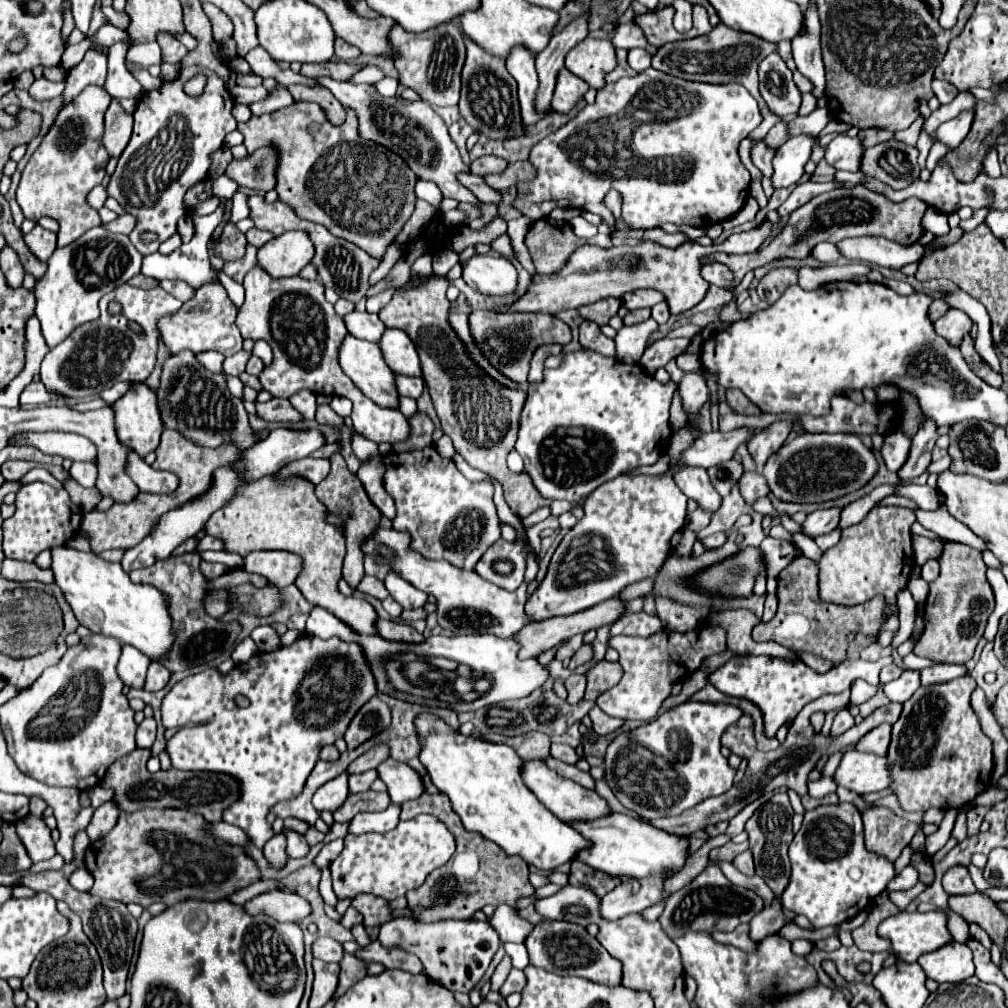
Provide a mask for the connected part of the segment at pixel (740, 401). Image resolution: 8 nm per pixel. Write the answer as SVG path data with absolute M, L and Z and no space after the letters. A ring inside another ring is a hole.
M729 389L729 391L725 393L725 397L727 397L729 407L731 407L735 413L745 413L747 407L749 407L749 403L751 403L739 389Z

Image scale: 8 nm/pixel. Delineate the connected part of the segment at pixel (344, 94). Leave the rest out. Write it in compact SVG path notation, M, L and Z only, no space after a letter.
M327 77L317 79L319 85L327 87L335 99L357 113L359 119L359 135L367 141L375 141L389 151L395 151L399 157L405 159L405 163L411 167L411 171L421 177L423 181L433 181L443 195L453 197L457 201L471 201L479 203L475 195L467 187L463 187L457 181L459 171L469 171L469 167L461 161L459 149L451 141L447 133L445 121L427 105L425 101L405 101L401 97L383 97L375 85L363 85L363 83L351 83L351 81L335 81Z

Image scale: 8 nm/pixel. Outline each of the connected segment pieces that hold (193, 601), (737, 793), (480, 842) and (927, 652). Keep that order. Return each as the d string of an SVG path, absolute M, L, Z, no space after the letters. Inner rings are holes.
M197 553L171 555L169 559L163 559L147 569L139 569L131 573L131 581L153 585L169 597L169 611L175 623L175 647L171 647L171 661L167 659L169 671L185 671L195 665L213 663L223 651L233 649L233 643L241 631L239 623L233 621L223 625L205 613L203 597L207 593L207 581L199 571L199 563L201 563L201 557Z
M889 703L881 709L877 709L873 715L869 715L867 719L863 719L859 725L851 727L845 735L833 739L833 737L823 737L821 733L815 733L813 727L807 723L807 721L795 721L791 727L789 727L789 735L787 735L787 741L783 745L779 745L775 751L769 751L769 753L761 753L755 749L755 739L753 739L753 733L751 733L751 727L749 727L749 717L741 717L737 723L733 723L721 737L721 743L725 747L731 749L731 753L739 755L739 757L745 757L749 761L747 765L747 771L745 771L745 777L739 785L733 785L727 793L723 795L717 795L717 797L711 797L711 799L705 799L703 803L695 805L693 809L687 809L683 811L683 815L677 815L677 817L667 817L667 819L653 819L653 821L647 821L649 825L661 829L661 831L667 831L671 835L679 835L679 837L689 837L697 831L703 831L707 825L717 825L719 821L729 821L733 819L745 805L753 803L759 795L767 793L767 791L773 791L777 787L787 787L787 789L793 789L797 791L801 797L807 795L807 775L809 771L815 767L815 761L819 761L819 757L825 757L825 755L833 755L837 751L841 751L845 745L849 743L857 743L867 731L871 731L871 727L877 727L881 723L895 723L901 715L901 705L899 703Z
M423 793L419 799L411 799L409 803L401 805L401 819L413 819L419 813L427 813L427 815L435 815L439 821L443 821L447 825L447 829L453 833L455 841L457 841L457 853L459 851L475 851L481 859L481 869L477 871L477 875L469 881L459 881L457 877L451 875L451 861L439 869L435 869L421 887L407 891L405 899L407 899L407 909L411 911L413 919L419 919L423 923L435 923L435 921L443 921L443 919L471 919L475 915L475 911L479 911L485 905L511 905L513 909L517 909L517 899L521 897L531 897L535 893L533 885L529 883L529 865L519 859L519 855L513 855L513 861L509 855L503 855L503 849L499 849L495 843L483 839L479 833L469 833L463 829L459 817L455 815L455 811L449 805L447 795L443 793Z
M949 541L945 545L941 563L941 575L929 585L925 601L925 631L915 645L913 653L939 663L967 663L983 635L987 617L993 613L995 599L987 581L987 565L977 549L969 545Z

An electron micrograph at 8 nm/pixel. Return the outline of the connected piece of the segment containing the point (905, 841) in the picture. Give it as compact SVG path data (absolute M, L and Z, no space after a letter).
M871 807L863 813L865 825L865 845L867 851L883 855L885 859L895 861L903 847L909 845L911 837L921 827L919 823L905 821L887 807Z

